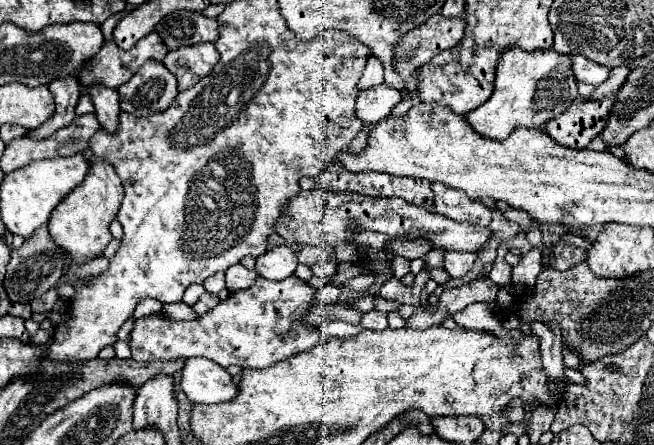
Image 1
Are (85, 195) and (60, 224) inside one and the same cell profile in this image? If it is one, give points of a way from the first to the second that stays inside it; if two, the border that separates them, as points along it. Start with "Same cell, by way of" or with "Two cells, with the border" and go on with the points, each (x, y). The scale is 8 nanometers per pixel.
Same cell, by way of (79, 210)

